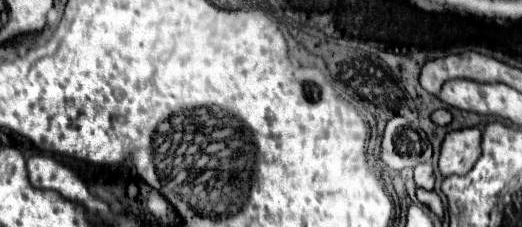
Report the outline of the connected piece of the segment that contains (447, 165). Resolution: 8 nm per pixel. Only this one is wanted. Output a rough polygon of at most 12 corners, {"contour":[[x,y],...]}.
{"contour":[[478,128],[448,132],[440,174],[468,174],[480,158]]}

